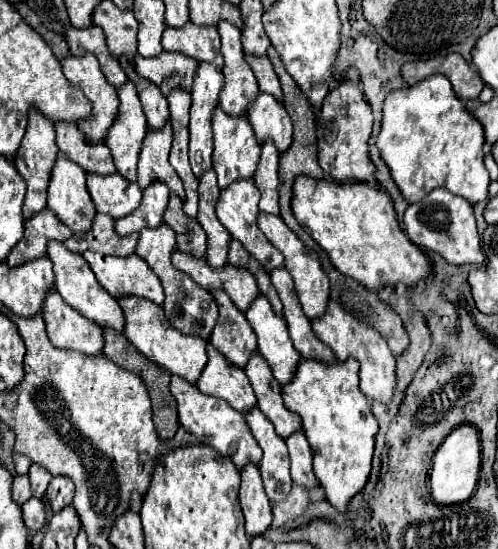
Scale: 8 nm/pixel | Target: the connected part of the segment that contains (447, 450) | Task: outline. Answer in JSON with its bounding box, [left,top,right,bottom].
[430,423,480,505]

